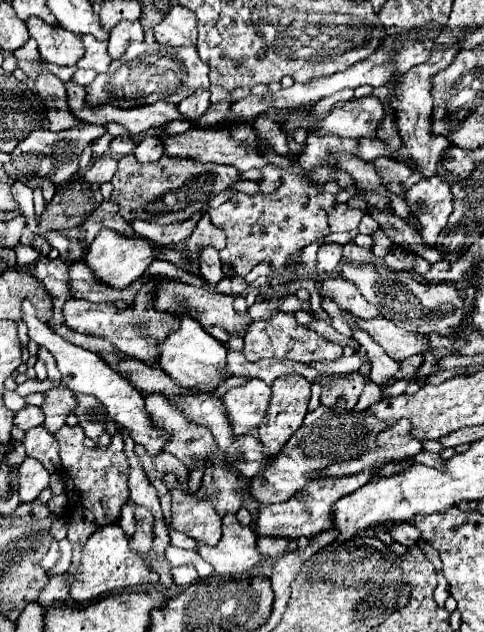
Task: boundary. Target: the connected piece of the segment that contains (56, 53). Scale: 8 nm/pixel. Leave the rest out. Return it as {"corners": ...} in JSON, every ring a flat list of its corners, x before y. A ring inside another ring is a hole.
{"corners":[[27,21,27,29,29,35,37,41,43,61,69,67,83,57,83,43,79,35,69,33,63,27,51,27,51,29,47,29,45,25,37,27,29,21]]}

